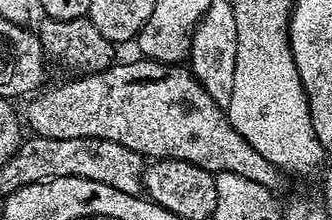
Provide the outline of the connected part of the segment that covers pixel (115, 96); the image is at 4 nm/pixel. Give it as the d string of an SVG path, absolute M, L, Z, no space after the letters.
M119 61L106 70L75 77L75 82L66 82L63 86L48 91L47 94L39 93L31 97L27 101L31 102L26 106L26 114L24 110L24 122L29 133L52 140L81 138L112 140L112 144L124 144L124 148L132 148L132 152L142 155L146 160L159 158L188 160L188 164L196 164L213 175L236 173L237 176L248 177L249 180L262 184L270 191L278 190L277 186L284 178L283 171L268 160L264 160L264 156L260 156L260 152L256 152L256 148L252 148L252 144L248 144L248 140L244 140L244 136L240 136L240 132L232 128L225 109L212 100L189 69L178 64L137 61Z

